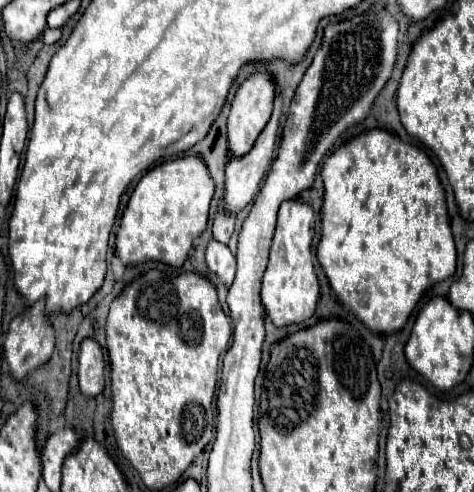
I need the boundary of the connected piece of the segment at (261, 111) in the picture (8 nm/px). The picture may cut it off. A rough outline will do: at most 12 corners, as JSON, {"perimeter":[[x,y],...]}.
{"perimeter":[[266,70],[238,86],[228,116],[232,156],[242,156],[272,116]]}

